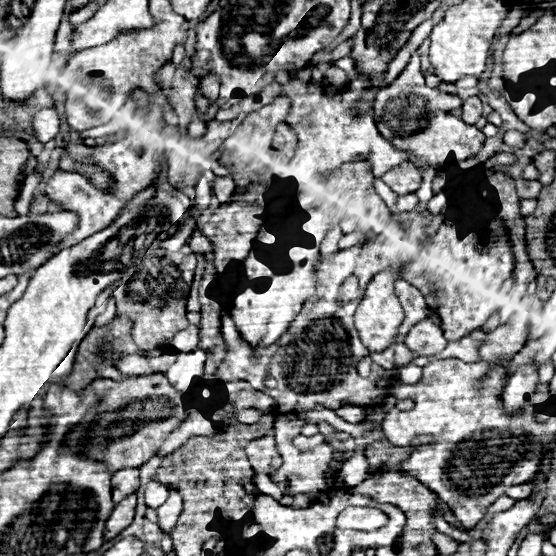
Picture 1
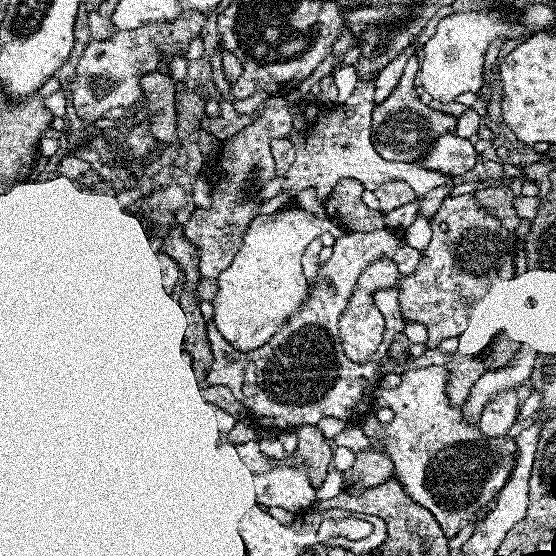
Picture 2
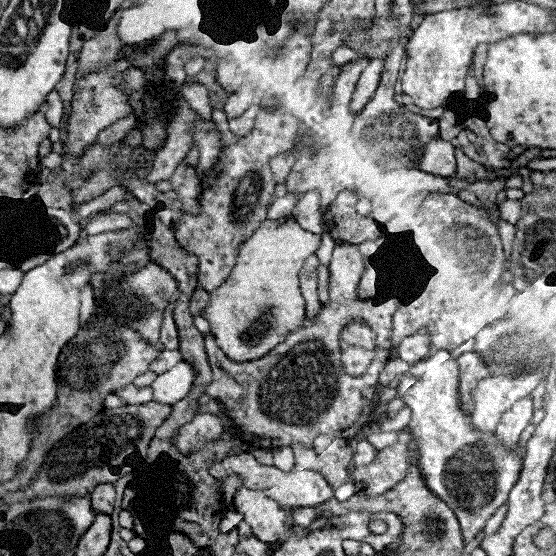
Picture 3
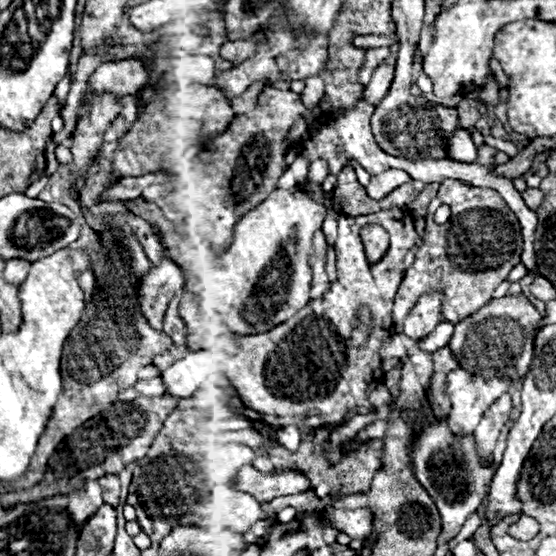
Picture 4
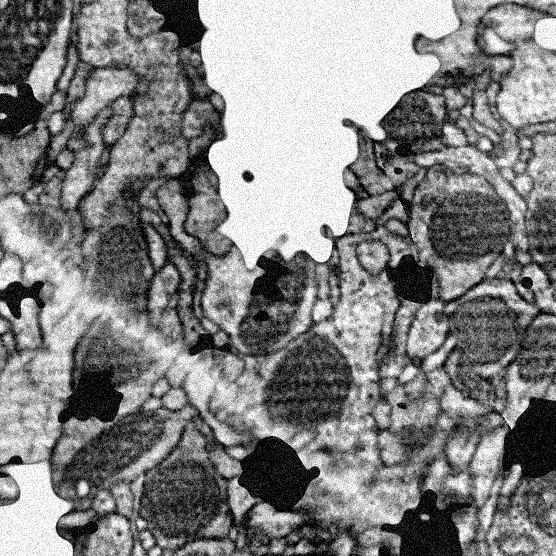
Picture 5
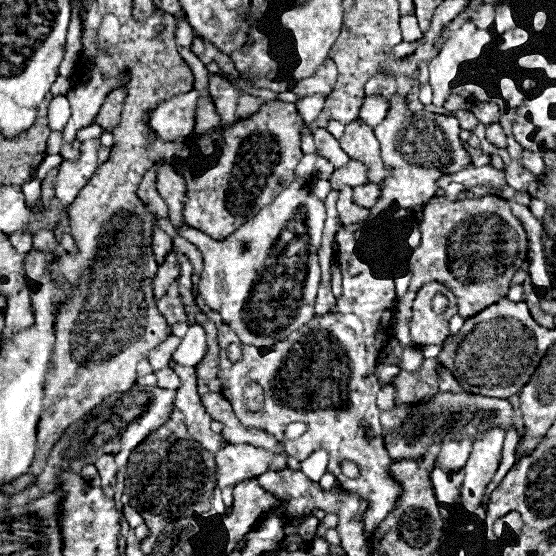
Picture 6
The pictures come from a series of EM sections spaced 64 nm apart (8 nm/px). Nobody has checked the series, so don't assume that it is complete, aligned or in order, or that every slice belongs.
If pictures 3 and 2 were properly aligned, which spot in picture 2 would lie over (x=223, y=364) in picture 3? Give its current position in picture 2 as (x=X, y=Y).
(x=228, y=349)

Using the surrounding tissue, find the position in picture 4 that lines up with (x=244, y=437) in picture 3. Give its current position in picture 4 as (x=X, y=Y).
(x=248, y=412)

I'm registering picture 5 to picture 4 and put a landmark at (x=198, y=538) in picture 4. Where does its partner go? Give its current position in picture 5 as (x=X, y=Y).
(x=209, y=552)

